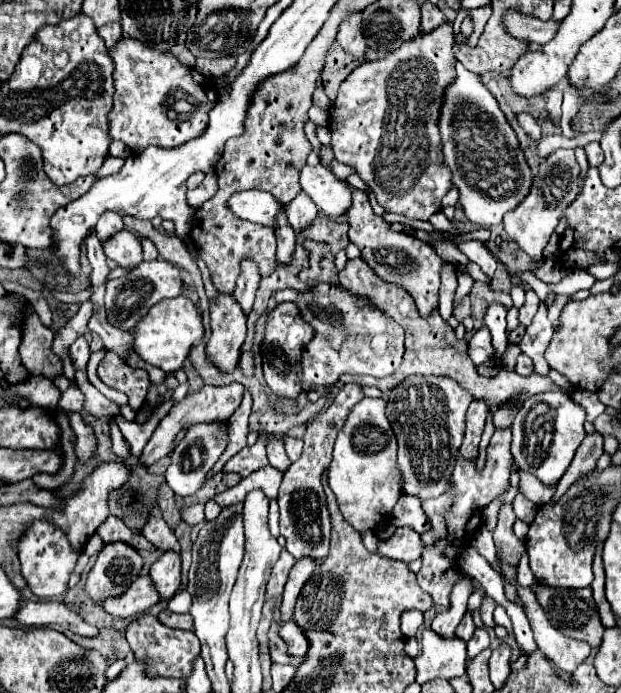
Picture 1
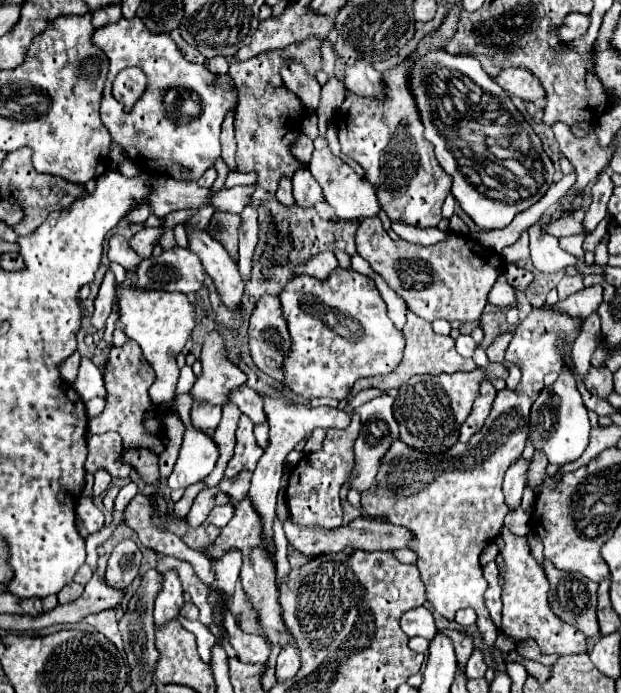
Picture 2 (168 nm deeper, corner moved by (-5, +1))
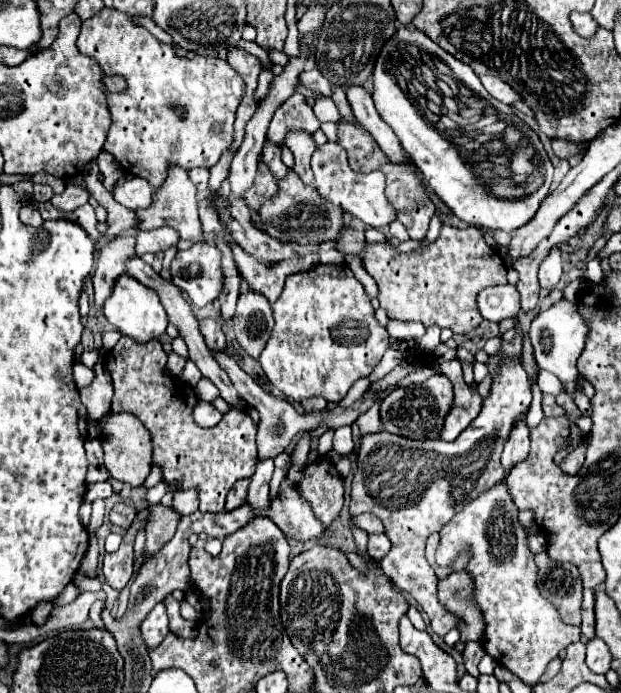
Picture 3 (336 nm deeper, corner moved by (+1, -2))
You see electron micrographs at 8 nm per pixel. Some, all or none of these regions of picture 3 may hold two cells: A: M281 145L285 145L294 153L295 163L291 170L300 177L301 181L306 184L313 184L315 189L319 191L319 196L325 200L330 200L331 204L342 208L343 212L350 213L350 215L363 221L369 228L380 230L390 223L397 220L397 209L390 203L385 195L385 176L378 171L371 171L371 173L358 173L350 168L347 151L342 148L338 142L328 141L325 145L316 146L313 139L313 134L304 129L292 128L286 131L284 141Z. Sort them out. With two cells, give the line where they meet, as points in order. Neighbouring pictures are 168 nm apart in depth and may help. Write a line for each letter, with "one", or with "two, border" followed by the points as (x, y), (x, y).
A: two, border (317, 146), (310, 158), (313, 183)

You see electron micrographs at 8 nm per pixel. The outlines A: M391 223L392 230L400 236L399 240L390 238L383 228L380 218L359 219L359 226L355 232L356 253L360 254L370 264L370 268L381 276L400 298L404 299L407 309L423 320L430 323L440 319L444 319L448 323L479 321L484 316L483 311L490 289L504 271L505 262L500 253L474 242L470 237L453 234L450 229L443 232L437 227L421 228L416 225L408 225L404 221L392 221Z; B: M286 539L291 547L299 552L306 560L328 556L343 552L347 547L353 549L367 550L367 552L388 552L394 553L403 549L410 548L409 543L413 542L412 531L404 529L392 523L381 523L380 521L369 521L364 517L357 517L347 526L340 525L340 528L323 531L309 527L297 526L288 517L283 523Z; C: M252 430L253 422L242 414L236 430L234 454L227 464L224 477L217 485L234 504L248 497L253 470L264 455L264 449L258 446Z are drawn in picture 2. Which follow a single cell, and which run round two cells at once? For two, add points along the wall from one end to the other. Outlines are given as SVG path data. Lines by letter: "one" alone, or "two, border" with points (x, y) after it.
A: two, border (453, 234), (443, 241), (431, 245), (416, 244), (400, 238)
B: one
C: two, border (252, 471), (243, 470), (229, 478), (224, 477)

